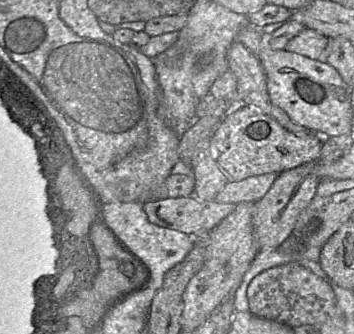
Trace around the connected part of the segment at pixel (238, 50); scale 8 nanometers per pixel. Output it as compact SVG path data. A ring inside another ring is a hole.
M238 40L227 52L229 70L237 79L236 93L241 102L257 107L274 118L283 128L297 136L307 136L313 131L293 122L287 113L274 105L267 90L266 75L258 58Z

